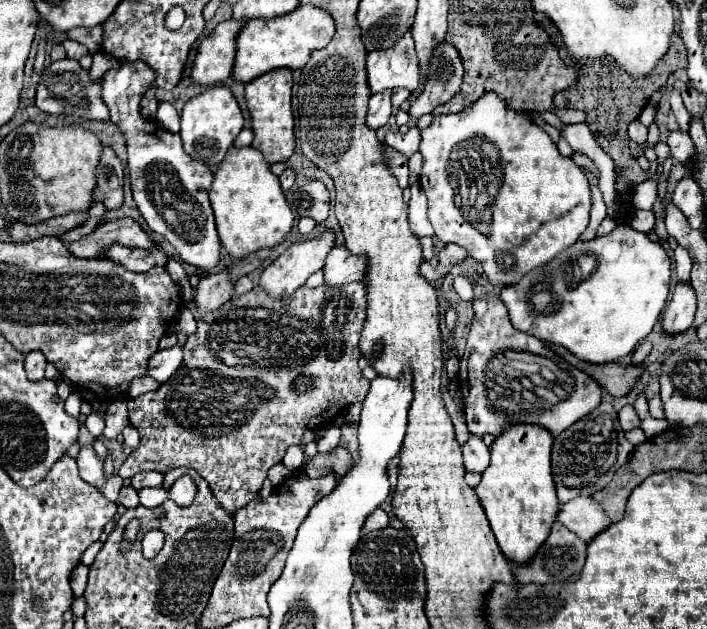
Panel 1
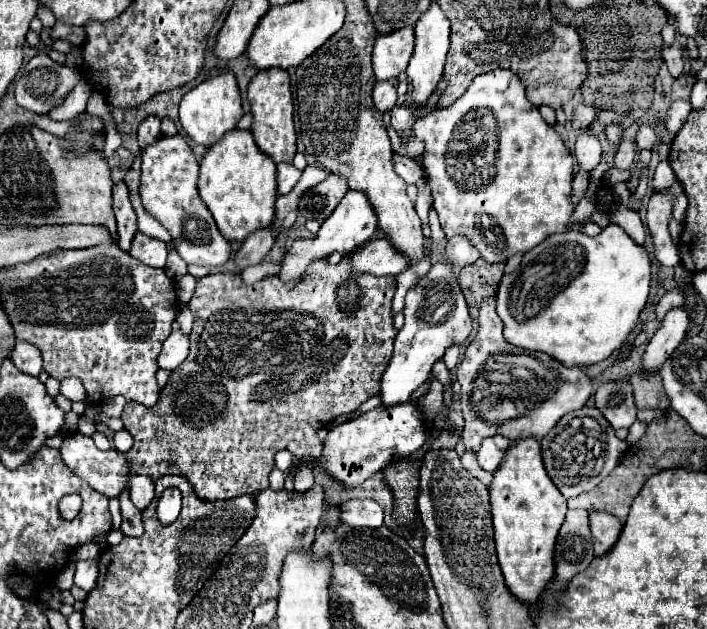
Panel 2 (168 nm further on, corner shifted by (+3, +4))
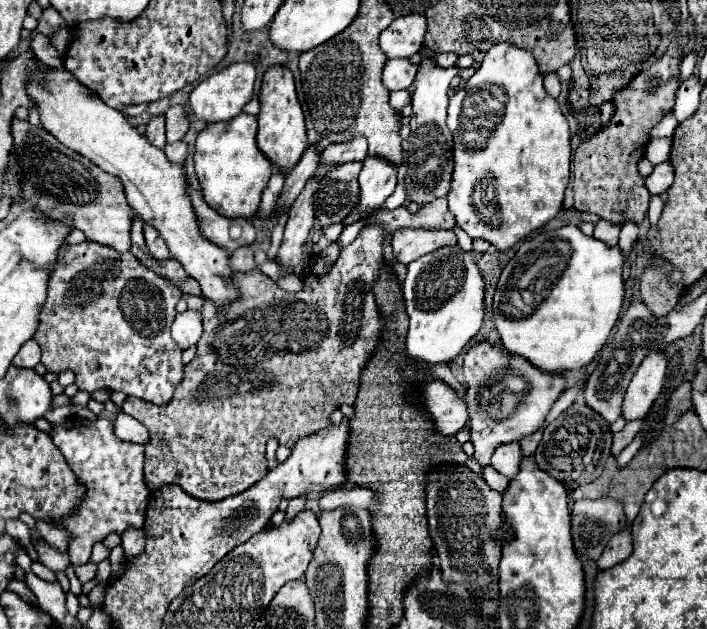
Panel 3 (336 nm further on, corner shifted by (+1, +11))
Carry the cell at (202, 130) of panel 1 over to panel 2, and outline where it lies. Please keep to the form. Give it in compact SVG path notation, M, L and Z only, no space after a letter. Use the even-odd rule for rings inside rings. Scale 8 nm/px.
M224 72L216 78L202 82L194 90L190 90L180 102L180 124L182 124L184 132L196 144L204 144L206 148L210 144L214 144L216 140L220 140L228 130L236 128L240 118L242 118L242 100L240 100L240 92L238 92L236 76L230 72Z

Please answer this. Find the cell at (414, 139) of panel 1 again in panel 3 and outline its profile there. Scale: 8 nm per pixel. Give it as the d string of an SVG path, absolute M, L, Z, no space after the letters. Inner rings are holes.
M408 90L396 91L396 93L390 95L390 105L394 109L404 109L408 103L410 103L410 93L408 93Z

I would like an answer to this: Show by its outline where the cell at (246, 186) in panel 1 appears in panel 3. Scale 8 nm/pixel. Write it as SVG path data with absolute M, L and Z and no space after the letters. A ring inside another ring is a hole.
M240 113L228 123L208 125L196 139L194 165L202 195L204 201L222 217L252 219L260 211L260 197L268 177L272 175L272 163L256 145L256 129L256 117Z

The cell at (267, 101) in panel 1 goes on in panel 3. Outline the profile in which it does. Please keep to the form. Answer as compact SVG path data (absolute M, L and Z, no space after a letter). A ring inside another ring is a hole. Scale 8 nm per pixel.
M272 65L262 77L262 87L260 87L260 113L258 113L258 147L260 151L272 161L272 165L278 165L282 171L290 171L302 153L308 147L306 141L306 125L304 125L304 113L300 107L300 101L296 97L296 87L294 87L294 77L288 67L282 65Z

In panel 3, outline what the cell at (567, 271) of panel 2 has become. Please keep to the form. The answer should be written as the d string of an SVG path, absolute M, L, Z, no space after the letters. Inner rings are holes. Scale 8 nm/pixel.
M566 225L524 241L504 267L494 293L494 319L500 343L508 353L532 361L542 371L570 371L586 367L604 347L624 305L626 257L618 245L610 247L596 237L584 235L578 227Z

